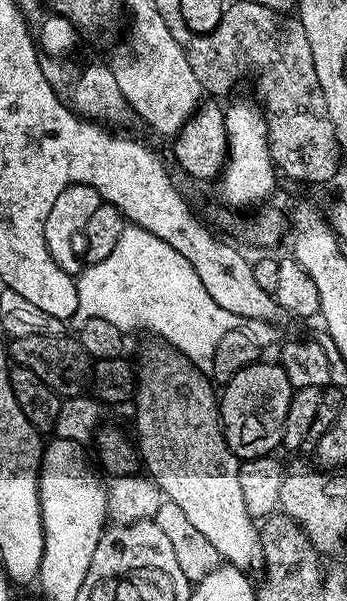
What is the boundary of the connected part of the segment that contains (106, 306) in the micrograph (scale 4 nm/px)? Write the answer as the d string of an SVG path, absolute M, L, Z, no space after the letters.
M134 226L124 227L121 239L117 242L117 247L109 253L109 258L105 258L96 264L87 264L77 276L77 310L73 320L76 325L80 325L89 322L89 318L101 318L105 322L113 322L113 326L120 328L124 334L131 334L131 332L137 331L138 328L148 328L149 331L156 332L159 335L156 337L162 343L169 344L172 348L178 350L185 359L190 360L204 374L211 371L211 363L213 362L213 354L217 350L217 342L221 342L221 338L225 338L225 334L229 334L229 330L240 327L241 324L241 319L237 314L229 314L229 310L221 310L221 306L217 306L217 302L213 302L213 298L209 298L205 286L201 286L201 278L197 278L197 270L180 252L175 250L169 242L165 242L162 236L149 234L147 228Z

